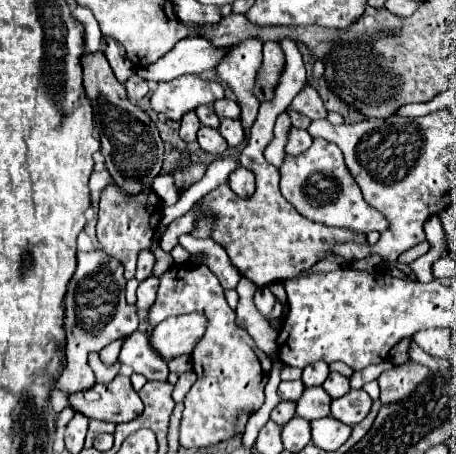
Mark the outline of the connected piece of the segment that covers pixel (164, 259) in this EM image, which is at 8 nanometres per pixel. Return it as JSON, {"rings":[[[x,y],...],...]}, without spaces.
{"rings":[[[154,238],[152,246],[150,246],[150,252],[152,252],[152,254],[154,254],[154,258],[156,258],[154,274],[160,278],[166,270],[170,270],[170,268],[174,266],[174,260],[172,260],[172,256],[170,256],[170,254],[166,254],[166,252],[158,246],[158,238]]]}

